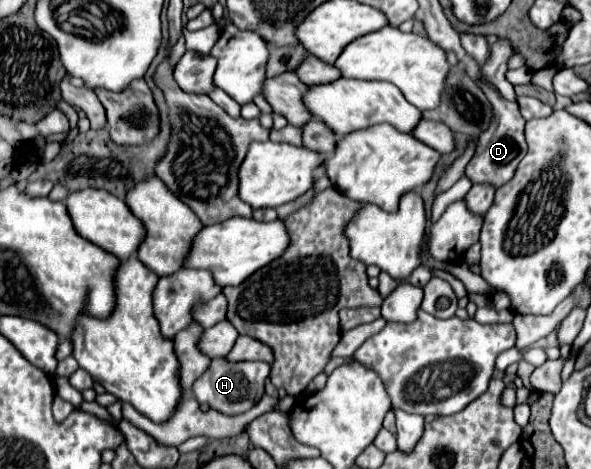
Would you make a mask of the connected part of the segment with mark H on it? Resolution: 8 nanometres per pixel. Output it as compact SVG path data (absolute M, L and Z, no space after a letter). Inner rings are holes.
M219 356L213 358L207 372L203 372L199 380L195 380L193 394L199 404L209 404L211 408L225 414L241 414L251 410L259 402L269 372L271 366L267 362L231 362L227 360L227 356Z

